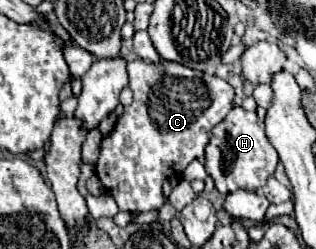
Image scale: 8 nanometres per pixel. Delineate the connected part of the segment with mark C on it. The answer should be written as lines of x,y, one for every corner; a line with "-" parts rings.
133,60
127,64
127,72
129,88
133,90
133,102
117,118
113,130
101,140
101,152
95,164
95,172
105,190
115,198
119,210
147,212
165,204
161,184
171,176
181,176
181,172
187,168
191,160
201,158
205,154
205,146
211,140
213,126
223,122
227,112
233,108
235,92
217,74
191,70
177,62
147,64
143,60

